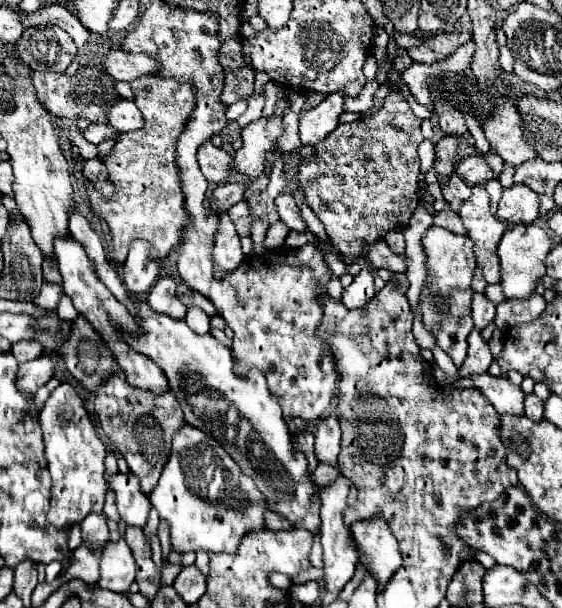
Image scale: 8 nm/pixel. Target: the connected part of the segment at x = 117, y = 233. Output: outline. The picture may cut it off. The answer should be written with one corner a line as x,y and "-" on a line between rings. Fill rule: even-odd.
140,76
140,78
144,78
142,84
138,80
134,80
130,85
135,96
134,102
142,112
146,124
144,124
144,128
140,128
132,134
120,134
112,152
104,158
104,164
108,168
108,180
114,186
114,194
110,198
104,198
91,182
85,181
85,186
94,214
104,218
104,222
110,228
114,248
128,246
132,240
142,238
142,240
148,240
152,246
150,258
162,260
170,254
170,250
174,246
180,244
180,232
188,220
188,214
184,208
184,194
180,188
176,162
174,162
176,160
174,144
176,144
176,136
180,134
180,130
184,130
184,120
188,120
188,116
192,114
196,100
194,100
194,92
192,92
192,88
188,88
188,84
176,84
176,80
160,80
158,76

